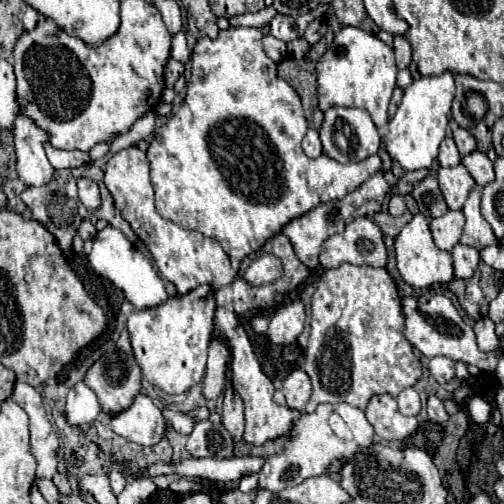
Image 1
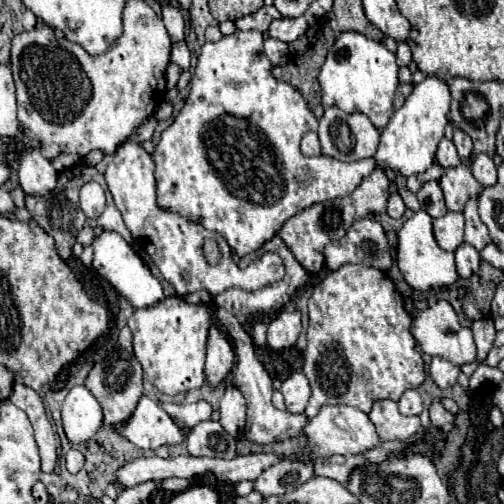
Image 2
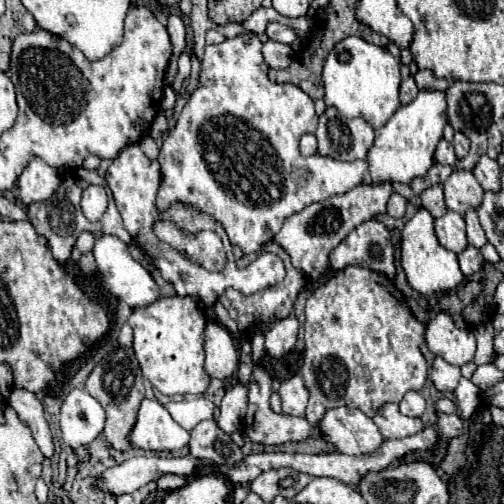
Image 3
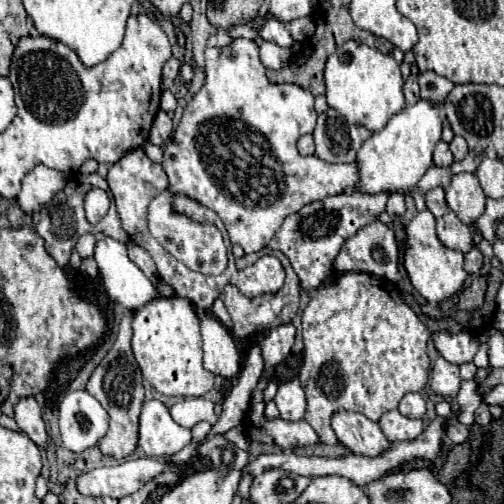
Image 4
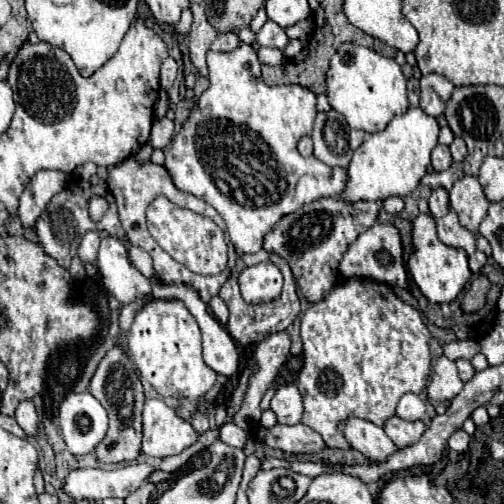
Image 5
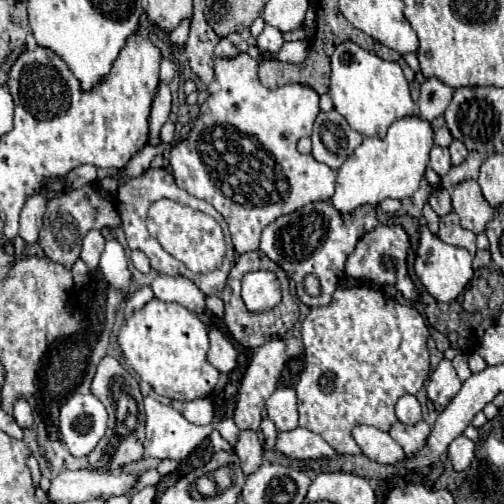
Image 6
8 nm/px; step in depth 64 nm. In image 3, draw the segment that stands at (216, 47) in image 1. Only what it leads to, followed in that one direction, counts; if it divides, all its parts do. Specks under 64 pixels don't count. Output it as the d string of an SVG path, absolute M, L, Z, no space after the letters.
M254 32L226 38L216 46L206 46L204 58L200 62L198 88L188 98L176 122L178 124L164 134L158 154L162 174L162 184L156 196L158 211L162 212L172 204L182 202L190 208L206 212L222 224L232 246L238 246L244 254L258 252L266 242L270 242L288 216L304 210L312 202L322 202L334 194L350 192L368 174L366 160L340 162L330 156L306 158L300 154L298 142L301 137L308 131L315 131L318 125L314 102L294 84L278 84L268 78L262 42Z

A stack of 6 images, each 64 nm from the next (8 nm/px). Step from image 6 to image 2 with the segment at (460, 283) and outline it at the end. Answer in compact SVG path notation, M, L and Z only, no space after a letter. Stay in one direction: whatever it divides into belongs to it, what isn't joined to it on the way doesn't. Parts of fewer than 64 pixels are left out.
M418 210L408 222L404 222L402 230L398 232L398 268L404 276L404 280L414 288L414 290L430 290L436 286L450 286L458 280L456 266L454 266L454 252L442 250L434 236L432 236L432 218Z

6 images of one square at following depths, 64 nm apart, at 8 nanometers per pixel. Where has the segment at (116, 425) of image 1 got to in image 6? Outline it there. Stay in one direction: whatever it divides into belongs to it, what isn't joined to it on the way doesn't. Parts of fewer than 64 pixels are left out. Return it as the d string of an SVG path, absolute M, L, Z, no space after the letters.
M144 398L144 412L146 412L146 440L144 440L144 452L152 458L186 458L214 428L214 424L208 426L196 426L188 422L176 408L166 406L154 398Z

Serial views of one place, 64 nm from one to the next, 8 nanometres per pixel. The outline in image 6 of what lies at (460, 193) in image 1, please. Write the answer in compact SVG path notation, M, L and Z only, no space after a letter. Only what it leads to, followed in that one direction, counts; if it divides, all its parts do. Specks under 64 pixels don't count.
M464 180L454 186L452 206L460 218L460 224L474 234L484 232L488 220L492 218L492 206L482 196L480 184L476 180Z

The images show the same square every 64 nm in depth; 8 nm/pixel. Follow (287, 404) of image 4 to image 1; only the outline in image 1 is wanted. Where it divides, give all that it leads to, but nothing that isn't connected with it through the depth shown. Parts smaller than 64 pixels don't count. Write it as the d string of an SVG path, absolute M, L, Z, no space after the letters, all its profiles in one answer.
M296 368L288 374L288 378L284 380L284 386L282 386L282 392L286 396L286 402L290 408L296 408L296 410L304 410L304 406L308 404L310 400L310 394L312 394L312 384L310 384L310 376Z

